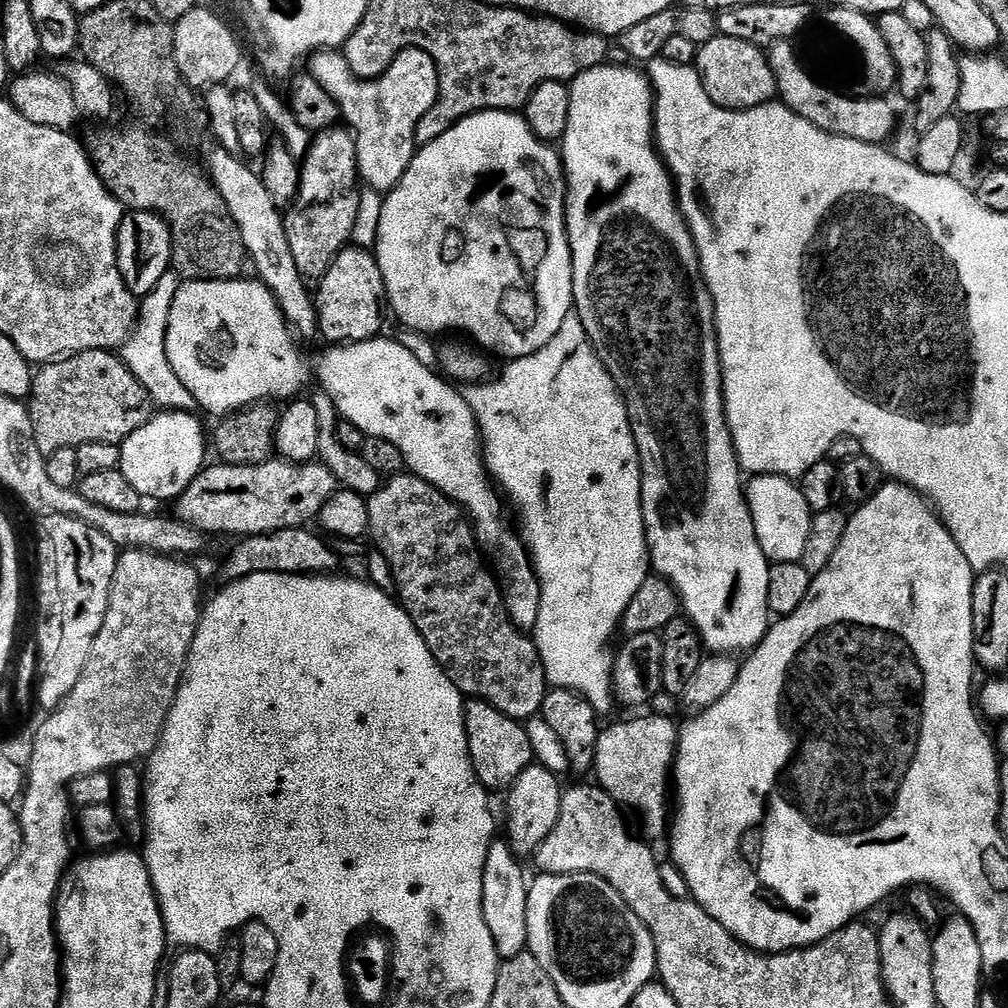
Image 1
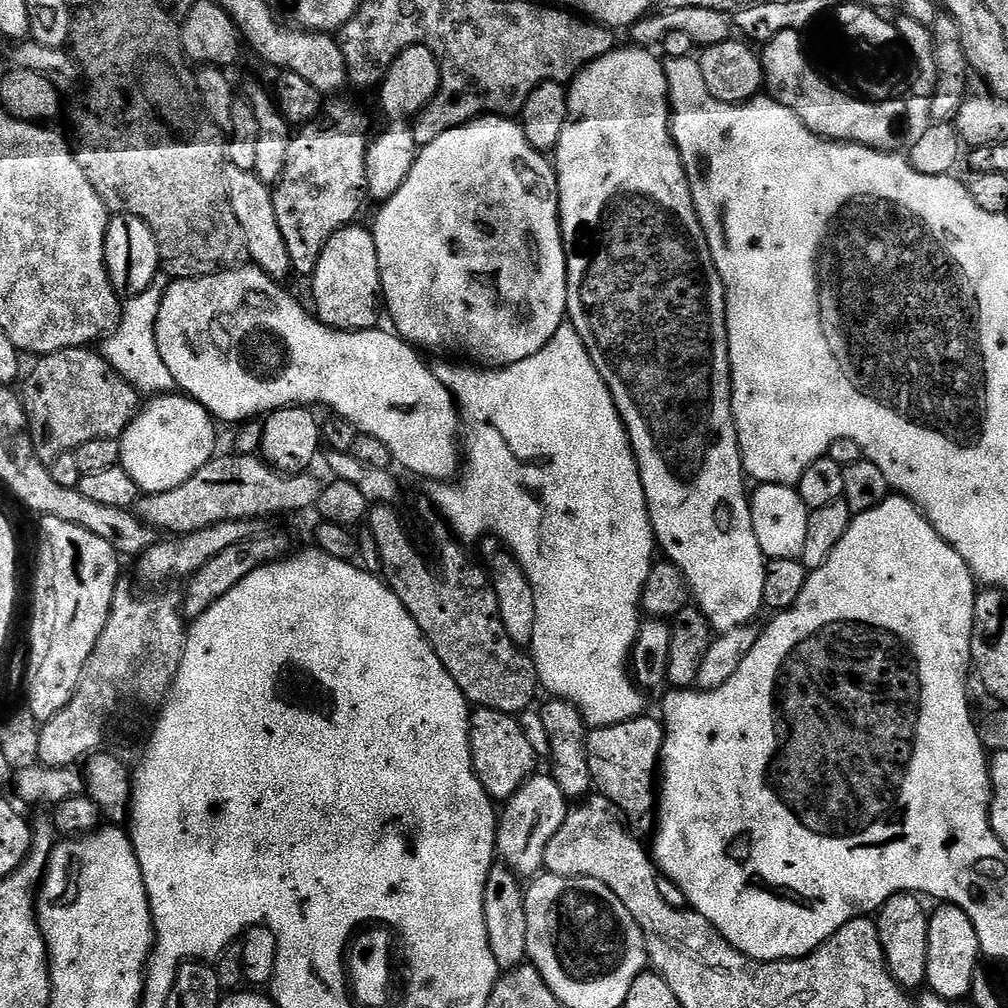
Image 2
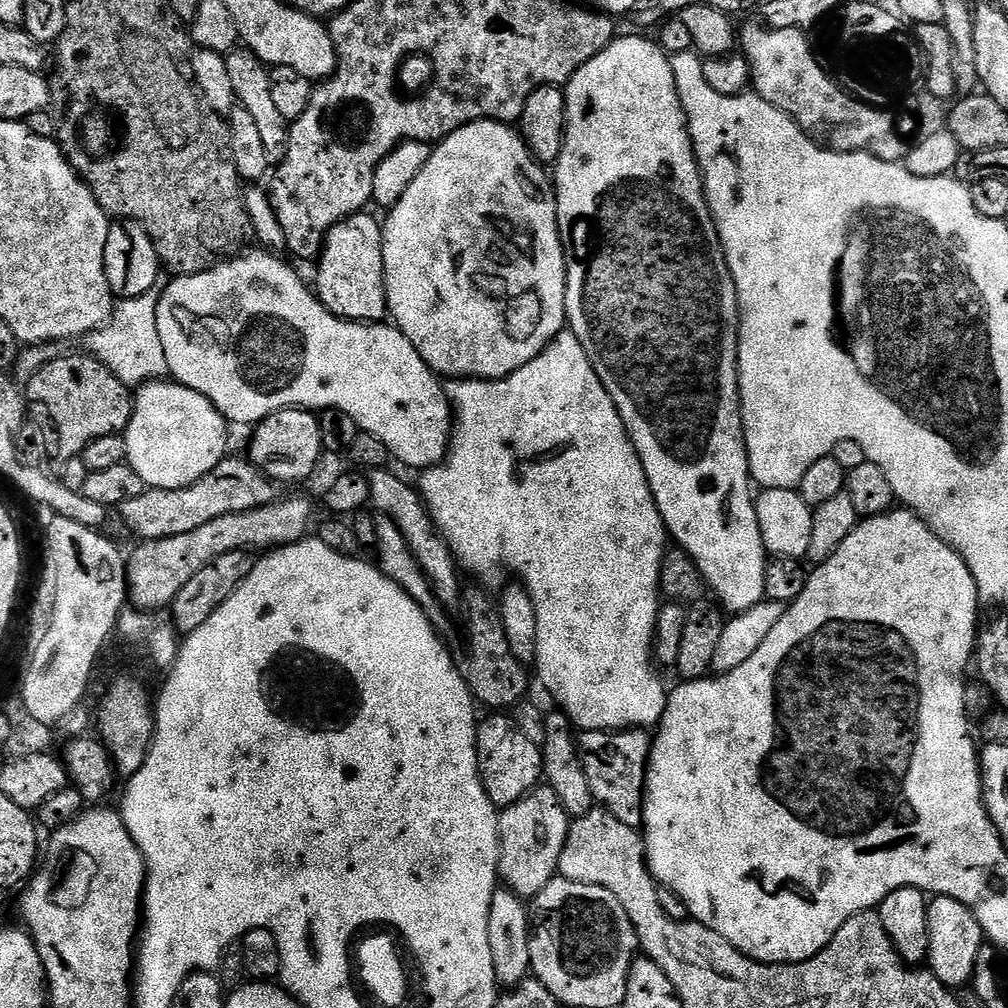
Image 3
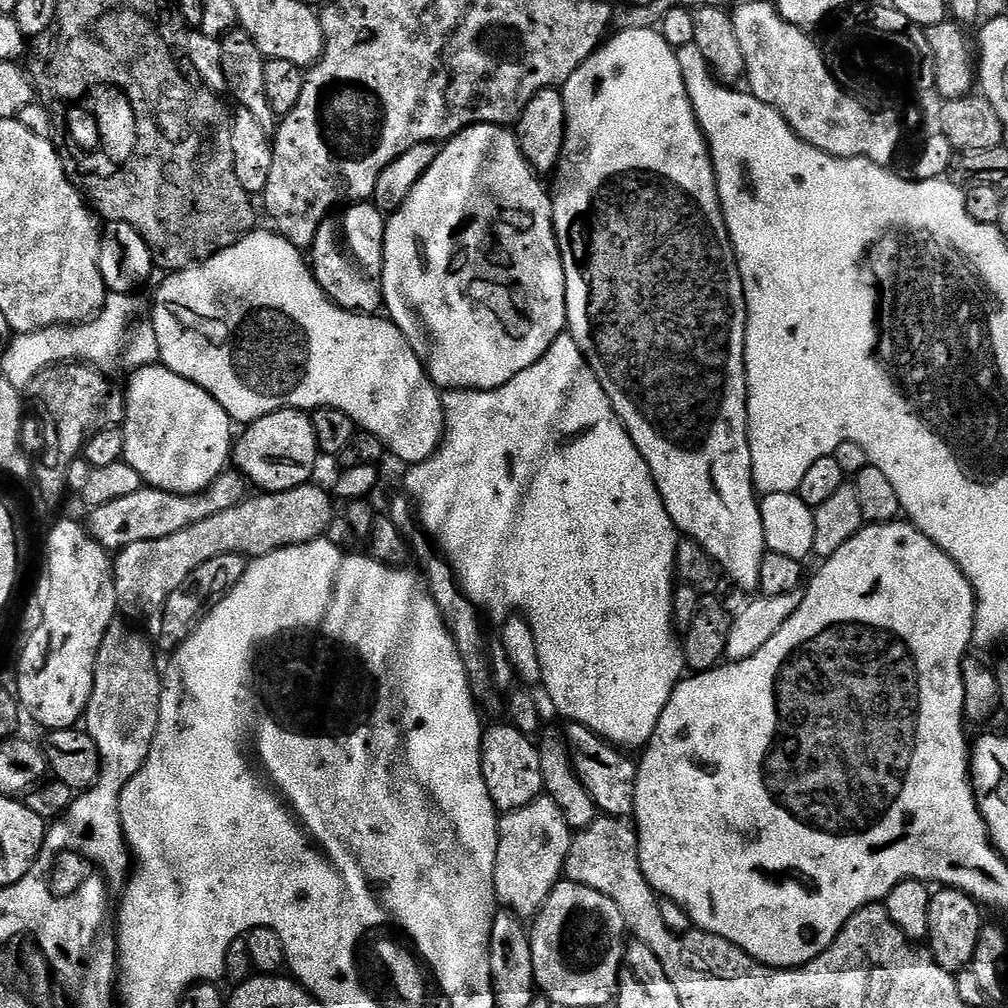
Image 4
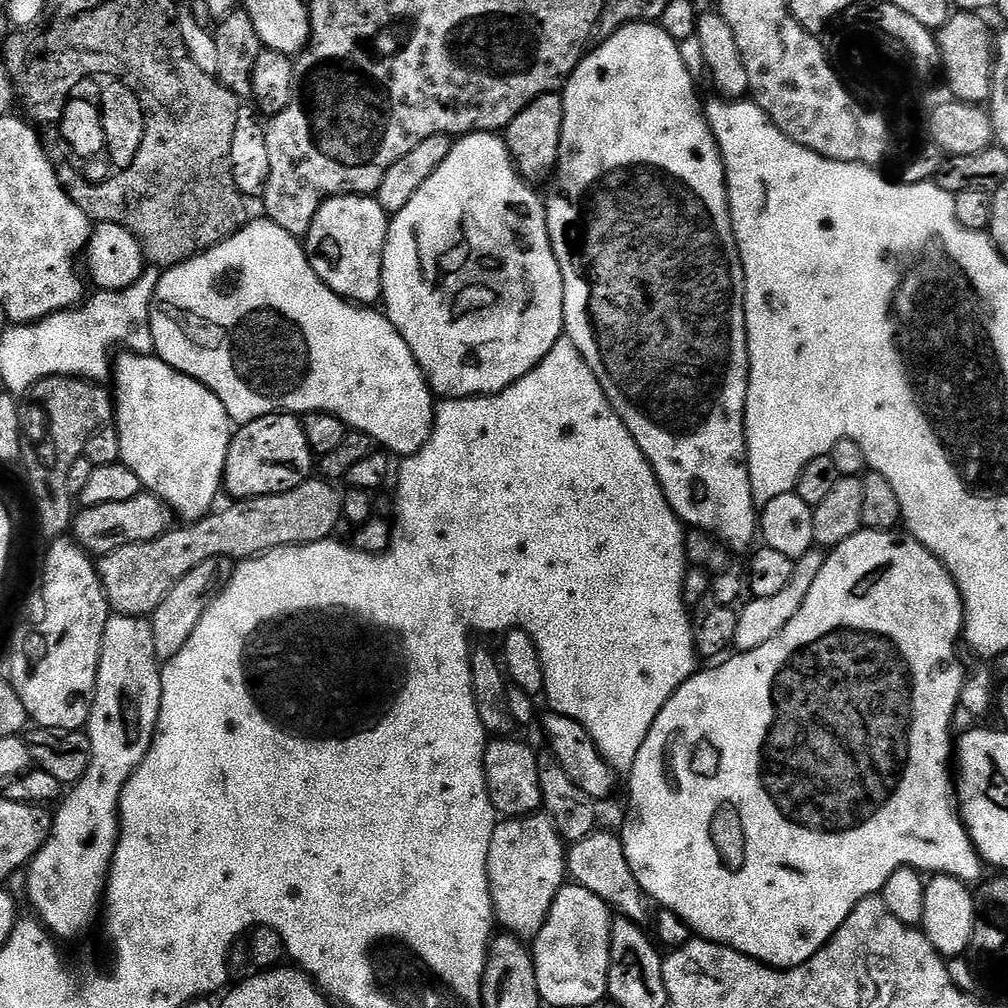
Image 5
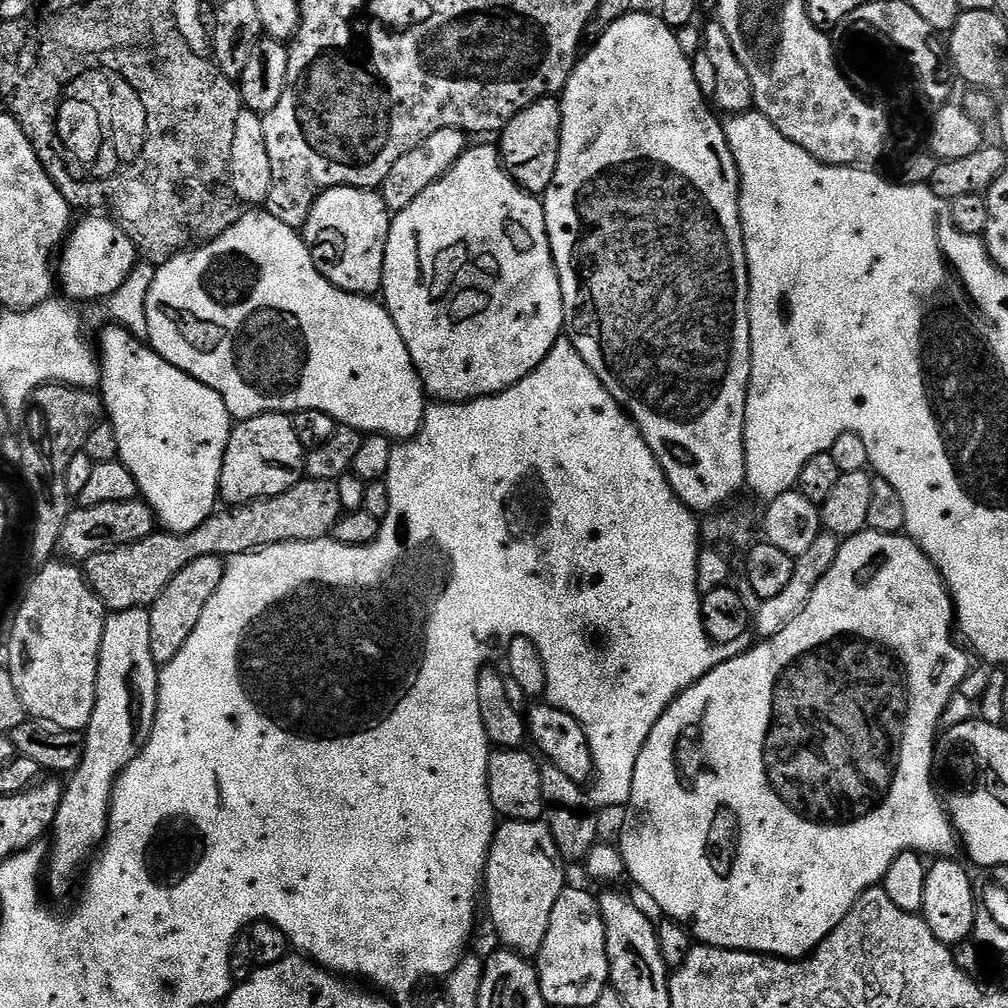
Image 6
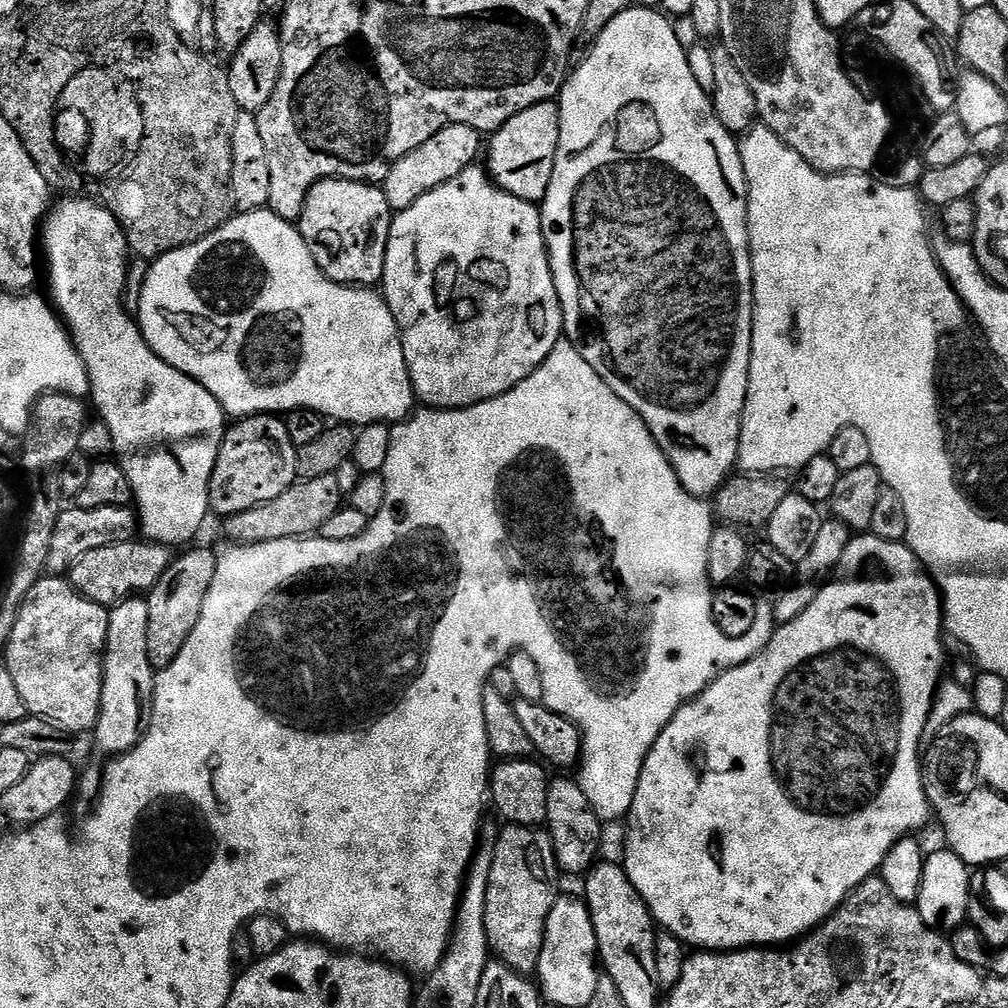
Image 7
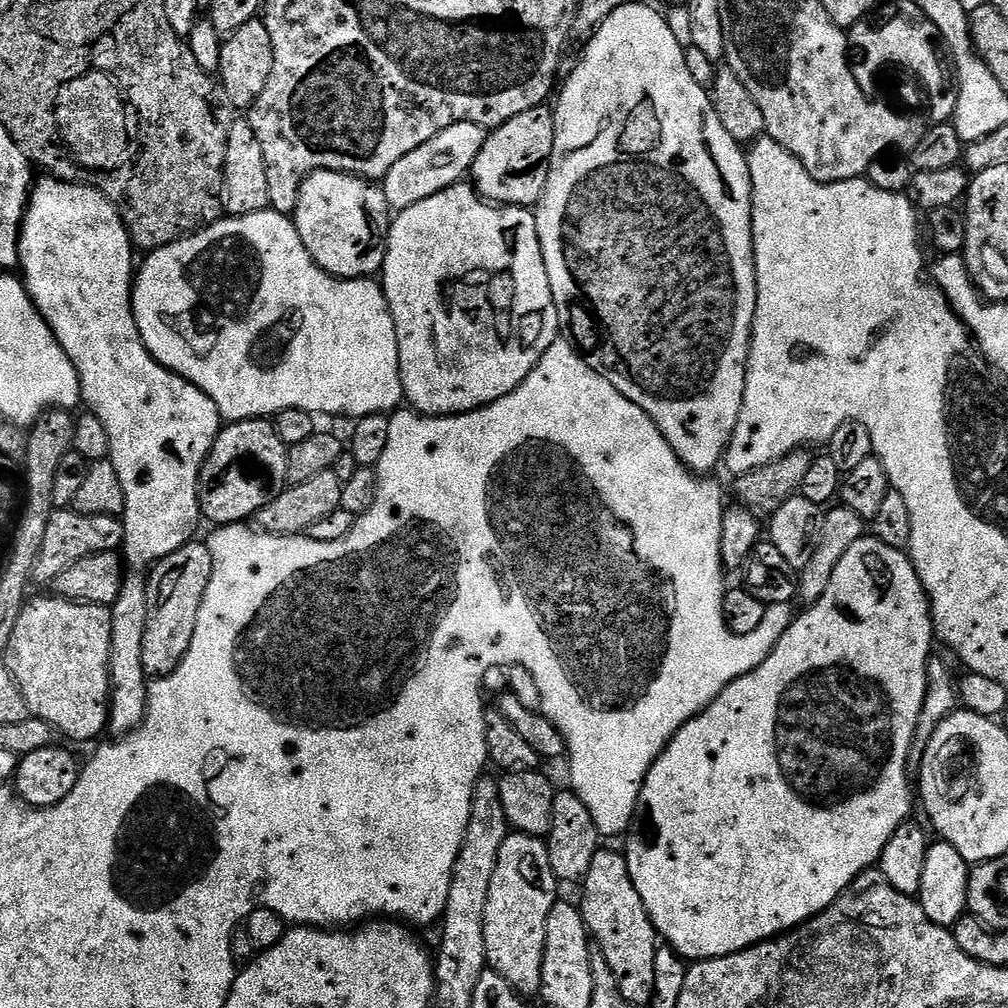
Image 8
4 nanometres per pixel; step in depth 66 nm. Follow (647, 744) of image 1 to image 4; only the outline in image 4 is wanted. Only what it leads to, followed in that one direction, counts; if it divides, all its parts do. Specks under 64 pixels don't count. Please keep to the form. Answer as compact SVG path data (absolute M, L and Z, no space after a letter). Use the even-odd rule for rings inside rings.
M569 723L563 729L562 735L572 755L572 764L576 768L578 778L586 790L590 790L590 798L594 798L597 809L608 818L628 818L634 810L634 794L636 793L635 759L631 760L627 751L617 745L603 740L596 732L590 731L581 724Z

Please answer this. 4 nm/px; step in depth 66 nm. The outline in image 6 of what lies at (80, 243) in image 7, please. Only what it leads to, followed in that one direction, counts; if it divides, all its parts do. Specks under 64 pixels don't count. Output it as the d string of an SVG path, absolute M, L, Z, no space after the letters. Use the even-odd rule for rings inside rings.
M88 214L85 217L85 220L77 219L69 231L59 253L60 264L58 256L58 284L64 287L63 295L72 302L103 301L113 296L138 262L135 246L114 221L103 214ZM119 326L108 327L112 328L106 329L100 336L100 348L98 344L98 359L100 361L100 386L98 391L104 401L107 423L112 425L114 434L118 438L118 450L120 451L118 459L121 464L126 466L126 470L130 470L130 474L134 474L134 482L139 495L144 503L150 505L155 523L163 531L173 532L181 536L190 530L198 530L198 526L202 526L202 522L209 520L213 512L217 511L218 508L222 458L226 454L226 446L230 442L230 434L234 427L234 417L226 410L226 402L223 398L214 390L210 390L210 386L206 386L202 382L190 378L190 374L170 366L170 362L163 360L141 337L133 336L132 333Z

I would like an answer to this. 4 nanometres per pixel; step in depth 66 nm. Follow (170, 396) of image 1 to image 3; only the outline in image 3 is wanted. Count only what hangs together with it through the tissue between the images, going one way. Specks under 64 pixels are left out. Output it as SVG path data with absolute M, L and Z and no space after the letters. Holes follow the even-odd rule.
M159 287L146 290L146 294L138 294L124 298L113 307L108 323L83 337L87 355L93 356L110 374L118 378L118 382L129 386L139 386L154 380L165 379L169 375L166 354L162 350L162 342L158 338L158 318L156 305L160 302Z

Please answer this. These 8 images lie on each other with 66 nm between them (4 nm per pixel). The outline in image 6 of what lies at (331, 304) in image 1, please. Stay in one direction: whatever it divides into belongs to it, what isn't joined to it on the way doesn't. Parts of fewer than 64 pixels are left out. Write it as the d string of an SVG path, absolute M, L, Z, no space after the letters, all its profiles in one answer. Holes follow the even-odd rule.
M325 188L317 195L304 223L302 235L304 245L310 250L310 258L314 258L314 266L322 275L343 292L352 292L355 296L375 297L384 286L384 259L386 258L386 242L390 234L393 213L389 212L383 195L371 188Z

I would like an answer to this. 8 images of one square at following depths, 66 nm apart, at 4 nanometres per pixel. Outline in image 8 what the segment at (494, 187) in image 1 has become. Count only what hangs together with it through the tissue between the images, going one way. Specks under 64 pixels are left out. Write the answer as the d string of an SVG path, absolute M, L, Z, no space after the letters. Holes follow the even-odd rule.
M461 182L453 188L418 202L404 212L395 213L392 229L388 232L388 249L382 269L382 287L390 314L394 318L396 337L398 338L398 358L400 359L400 377L404 387L404 400L417 412L426 416L460 416L464 412L473 412L493 404L498 398L506 398L536 368L546 350L558 339L556 331L562 328L562 321L554 294L550 290L550 278L546 274L546 262L538 238L535 215L527 208L515 206L497 206L485 202L471 183Z

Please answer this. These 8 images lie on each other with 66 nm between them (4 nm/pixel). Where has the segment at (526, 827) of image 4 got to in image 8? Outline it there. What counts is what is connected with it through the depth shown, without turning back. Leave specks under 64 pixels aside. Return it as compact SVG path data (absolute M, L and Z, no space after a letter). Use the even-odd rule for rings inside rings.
M513 831L498 850L498 866L494 866L494 878L490 878L484 933L488 968L502 974L525 998L535 997L542 986L546 918L558 899L556 887L558 881L550 866L547 843L539 836Z

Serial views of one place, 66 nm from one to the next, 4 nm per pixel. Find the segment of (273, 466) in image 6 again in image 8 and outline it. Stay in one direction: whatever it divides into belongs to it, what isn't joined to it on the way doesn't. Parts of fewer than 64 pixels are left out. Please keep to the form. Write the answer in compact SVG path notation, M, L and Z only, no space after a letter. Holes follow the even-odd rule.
M257 418L255 420L238 420L229 423L227 426L221 427L220 433L216 436L214 446L210 450L210 454L204 460L204 469L200 472L200 510L205 521L209 520L209 525L219 526L221 524L242 524L251 521L256 513L262 510L262 506L266 506L270 502L274 502L274 498L278 498L278 494L282 494L285 488L289 487L288 483L288 449L289 445L282 442L282 438L278 436L278 430L275 423L268 418Z

